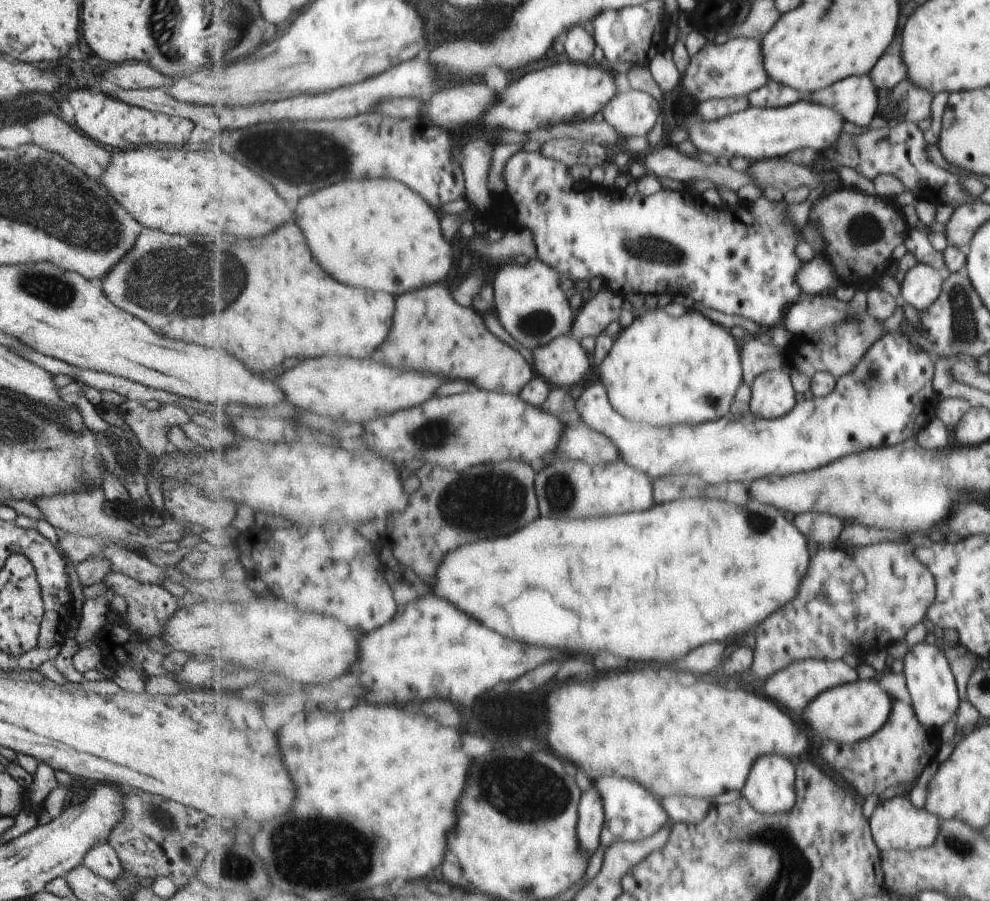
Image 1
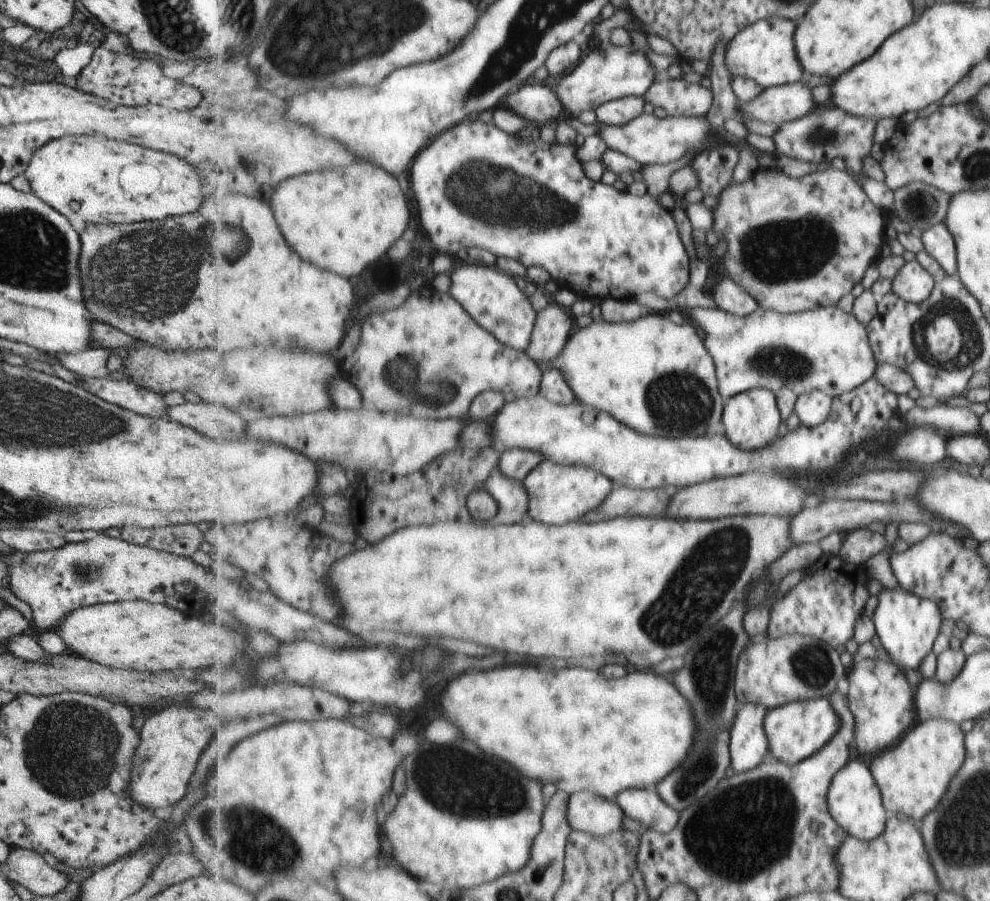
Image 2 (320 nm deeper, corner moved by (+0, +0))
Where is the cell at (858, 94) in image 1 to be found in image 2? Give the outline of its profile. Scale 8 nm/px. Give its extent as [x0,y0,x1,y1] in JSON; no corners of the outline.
[740,80,817,126]

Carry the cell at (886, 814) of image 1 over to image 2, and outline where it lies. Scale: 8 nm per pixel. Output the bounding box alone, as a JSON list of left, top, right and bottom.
[828,760,888,841]

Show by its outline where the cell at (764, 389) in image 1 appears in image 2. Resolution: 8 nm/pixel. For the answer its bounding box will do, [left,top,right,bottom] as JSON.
[725,387,783,451]

